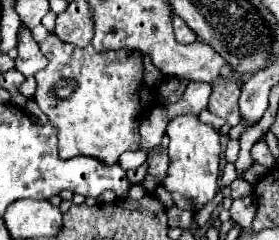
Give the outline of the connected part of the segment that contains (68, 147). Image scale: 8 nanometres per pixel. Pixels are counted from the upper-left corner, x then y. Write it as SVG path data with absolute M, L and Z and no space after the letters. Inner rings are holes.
M50 34L44 42L40 42L40 50L48 58L48 66L34 76L36 78L34 96L40 110L58 130L60 158L68 160L74 156L90 156L90 158L100 158L100 162L112 164L118 162L124 150L136 150L140 136L134 134L134 122L144 112L144 108L152 104L152 100L156 98L156 90L164 80L164 76L152 66L150 58L136 50L94 52L92 46L78 48L62 42L54 34ZM134 56L138 56L140 62L134 62Z

